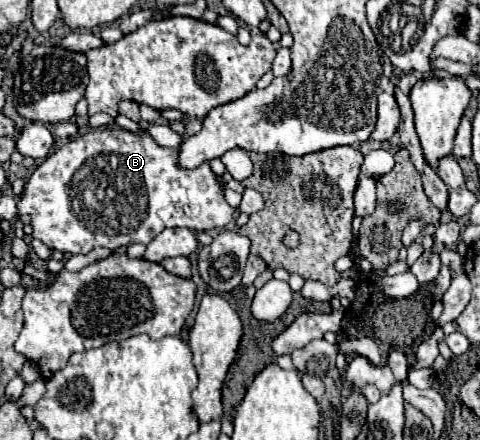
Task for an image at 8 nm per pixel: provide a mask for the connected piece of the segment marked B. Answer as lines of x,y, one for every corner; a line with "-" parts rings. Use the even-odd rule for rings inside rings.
108,124
108,126
102,126
102,128
96,128
88,134
82,134
82,136
74,136
70,138
66,144
58,146
52,154
46,156
46,160
32,172
32,176
28,178
26,186
24,186
24,192
22,196
18,198
18,216
22,214
30,214
32,218
32,236
38,238
40,242
44,242
50,250
58,250
62,254
88,254
90,250
94,248
108,248
108,250
116,250
120,246
130,246
130,244
148,244
154,236
158,236
164,228
190,228
190,230
222,230
228,222
234,220
234,212
238,208
232,208
226,198
224,198
224,192
226,188
222,188
218,184
218,176
212,172
210,164
200,164
198,168
194,170
186,170
186,168
178,168
178,150
176,148
164,148
160,144
154,142
154,138
148,134
148,132
128,132
124,128
118,128
114,124

